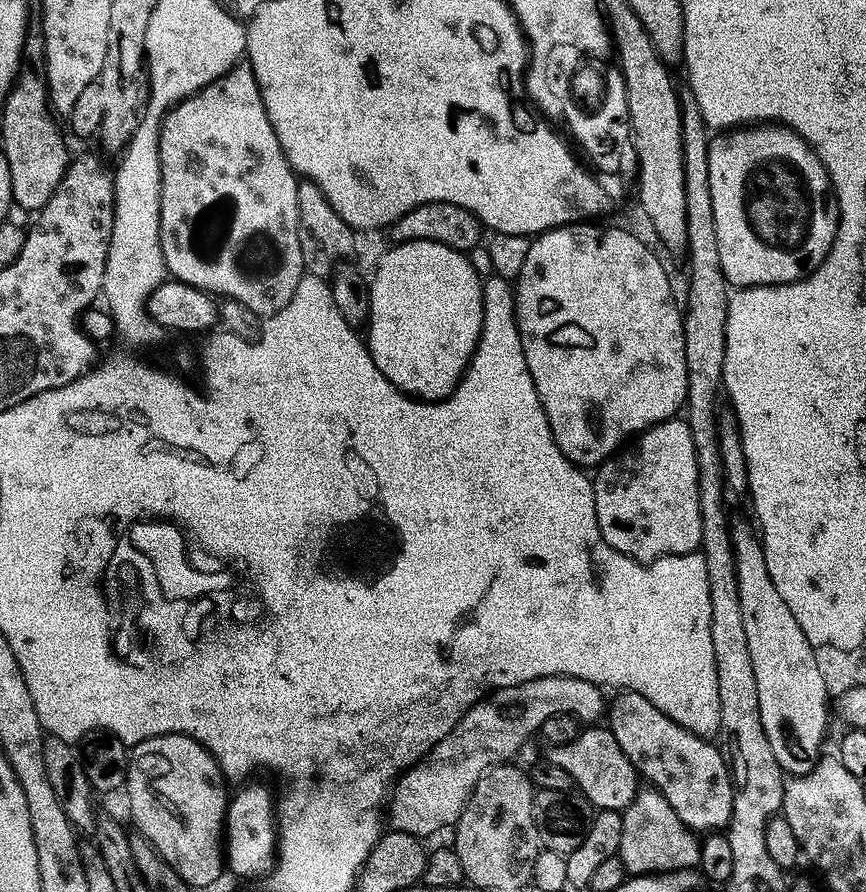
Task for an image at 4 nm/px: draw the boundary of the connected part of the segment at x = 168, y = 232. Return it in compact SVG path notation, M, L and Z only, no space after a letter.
M247 63L237 64L225 76L198 89L192 96L187 96L176 107L171 108L160 123L160 245L164 267L175 279L213 297L237 300L261 318L273 316L275 312L282 310L282 306L286 306L290 298L294 298L298 282L306 275L302 246L298 242L298 177L288 164L286 154L278 142L278 134L274 134L274 126L270 126L258 82Z

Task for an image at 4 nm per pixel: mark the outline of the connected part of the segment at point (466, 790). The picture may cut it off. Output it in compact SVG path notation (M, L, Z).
M543 676L530 682L522 682L518 686L506 686L495 689L487 698L480 700L465 714L456 728L442 742L438 742L428 751L423 760L413 764L407 772L395 781L390 792L390 808L392 804L391 827L398 832L411 836L427 838L443 828L451 829L462 814L470 794L476 783L484 777L489 768L513 759L512 755L528 740L528 735L535 733L543 724L543 720L551 715L572 715L580 722L596 722L605 715L606 698L601 685L591 684L577 676Z

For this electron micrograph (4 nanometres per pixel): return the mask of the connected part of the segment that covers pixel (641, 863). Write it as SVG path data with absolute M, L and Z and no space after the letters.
M645 789L637 791L630 806L622 813L622 842L618 855L625 871L631 875L653 875L697 867L701 858L701 843L697 835L681 822L658 790Z

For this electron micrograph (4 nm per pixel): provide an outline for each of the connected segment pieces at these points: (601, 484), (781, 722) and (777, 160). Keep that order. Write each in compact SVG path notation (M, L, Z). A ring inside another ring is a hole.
M687 419L654 424L639 433L634 443L633 448L617 451L595 469L594 510L602 538L614 550L641 562L697 551L702 538L702 514L696 447Z
M744 520L732 524L732 549L738 578L738 602L742 606L742 626L746 626L750 662L754 662L754 682L758 682L758 708L762 714L766 738L770 738L770 748L774 750L780 767L789 777L805 776L812 771L817 760L821 759L820 747L823 746L824 735L828 732L830 697L823 681L825 669L820 666L820 660L816 657L817 649L808 641L798 618L778 592L778 586L768 569L764 541L758 535L757 529L749 524Z
M765 122L755 126L741 126L729 131L721 140L713 139L708 145L710 154L710 198L714 202L714 226L718 226L718 258L722 258L722 270L729 285L733 289L757 288L763 284L792 284L795 280L803 280L812 275L816 267L830 254L830 246L838 234L840 225L840 207L836 201L836 194L832 191L832 178L823 161L812 149L811 144L792 128L782 124Z

